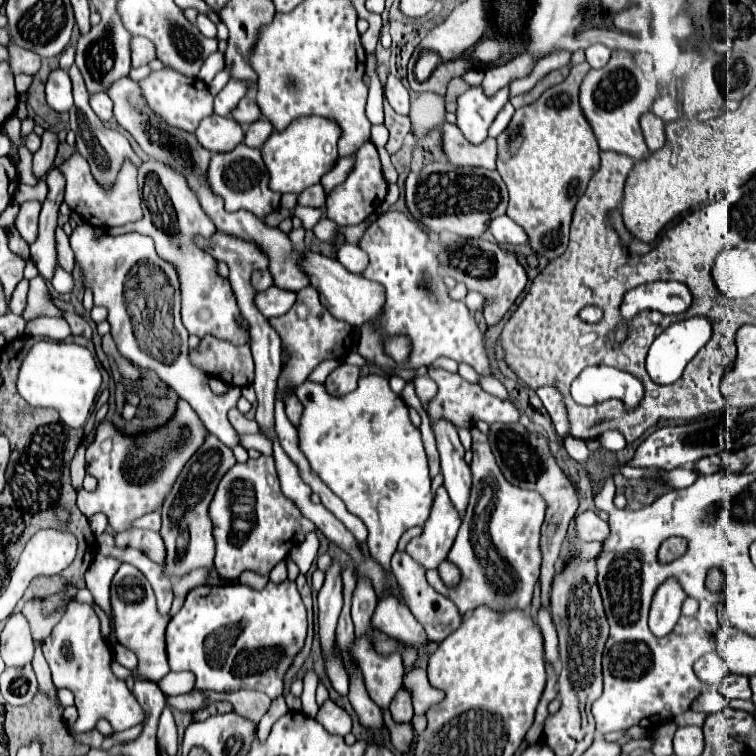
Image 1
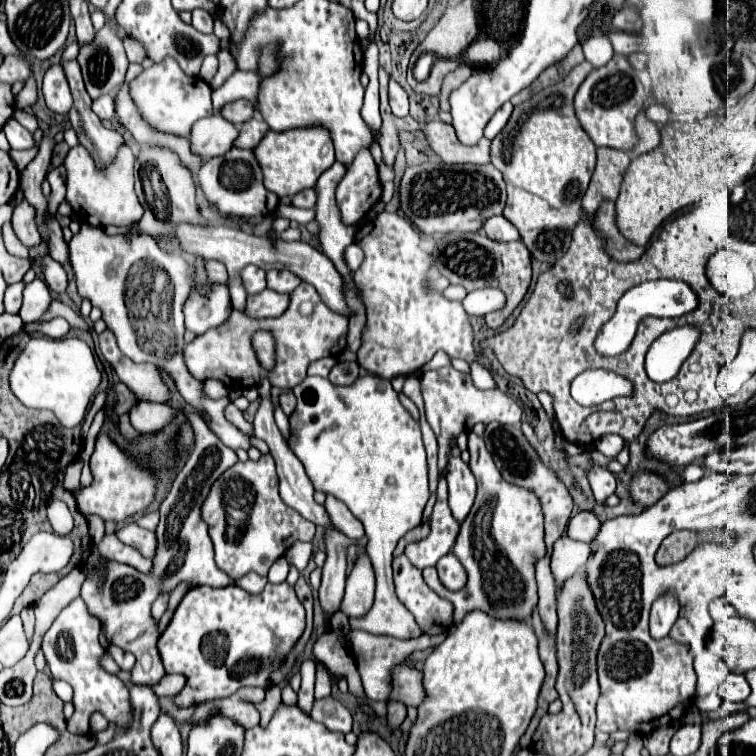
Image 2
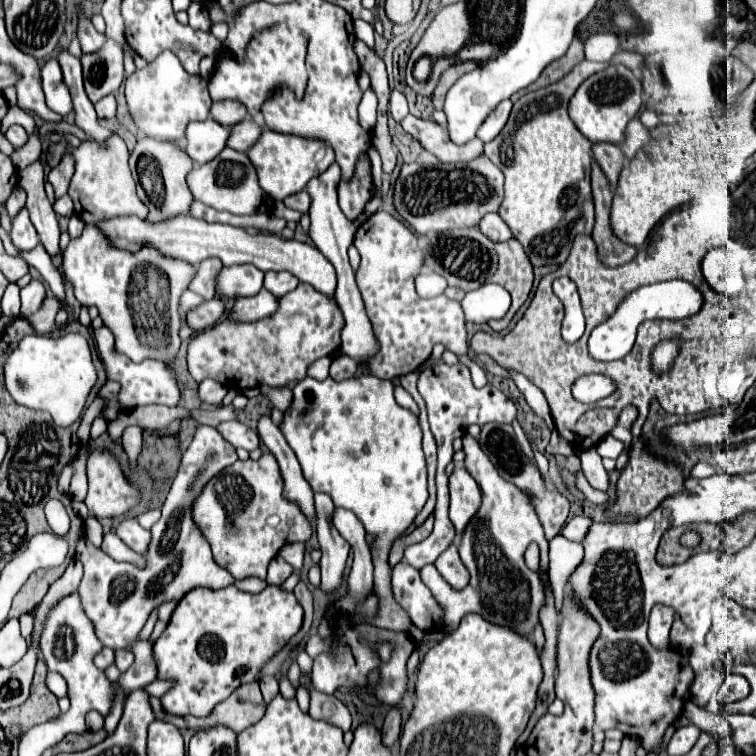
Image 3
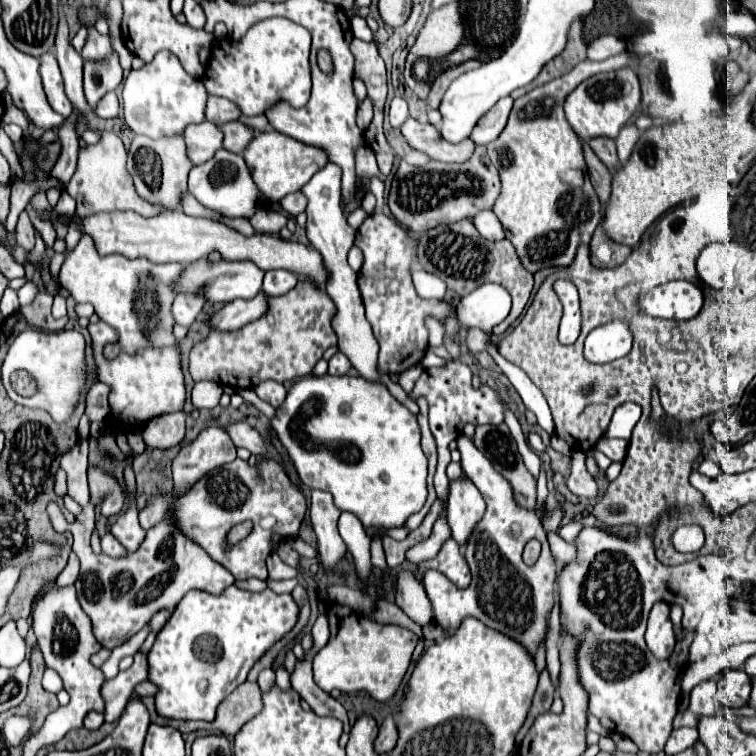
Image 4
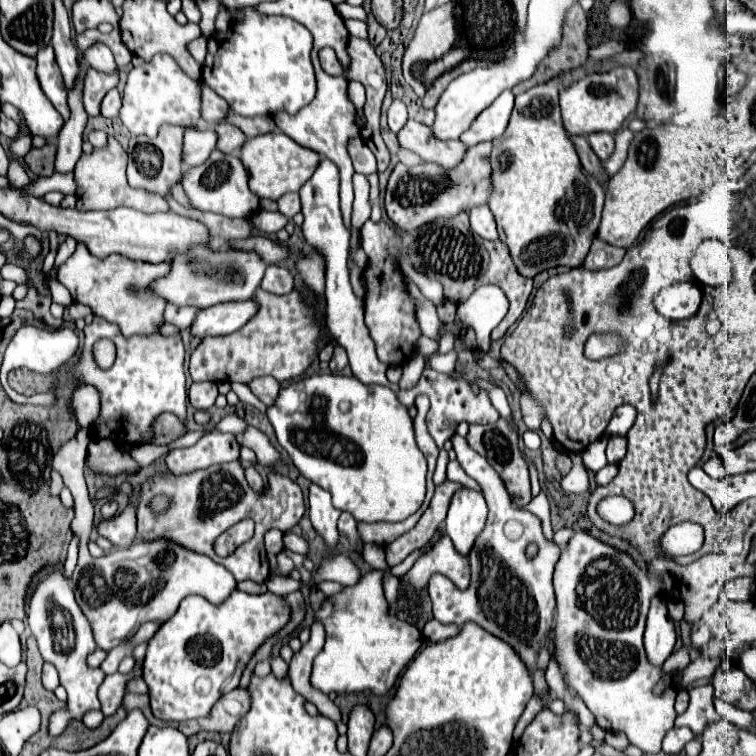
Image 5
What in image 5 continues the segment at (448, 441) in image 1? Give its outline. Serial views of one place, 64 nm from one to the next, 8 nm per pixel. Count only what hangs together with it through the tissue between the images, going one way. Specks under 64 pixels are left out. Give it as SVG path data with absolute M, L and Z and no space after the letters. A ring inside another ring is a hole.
M462 488L452 498L448 518L444 522L444 532L454 542L458 554L468 556L478 534L484 530L488 508L484 496L470 488Z

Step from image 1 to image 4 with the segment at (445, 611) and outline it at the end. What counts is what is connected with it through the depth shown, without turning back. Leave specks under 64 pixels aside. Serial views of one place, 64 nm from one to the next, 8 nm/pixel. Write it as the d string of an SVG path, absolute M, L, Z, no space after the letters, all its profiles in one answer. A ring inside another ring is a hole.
M400 570L398 580L396 580L396 588L394 588L394 598L396 604L420 626L428 624L434 620L434 612L432 612L432 604L426 596L426 590L422 586L422 582L418 582L418 578L408 572L408 570Z

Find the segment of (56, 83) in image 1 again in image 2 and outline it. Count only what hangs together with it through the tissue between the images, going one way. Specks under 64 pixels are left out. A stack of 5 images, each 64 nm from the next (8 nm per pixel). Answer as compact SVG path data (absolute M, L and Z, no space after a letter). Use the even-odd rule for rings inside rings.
M52 64L44 74L42 94L46 106L56 114L68 114L72 108L72 94L68 88L68 80L64 80L64 70L60 64Z

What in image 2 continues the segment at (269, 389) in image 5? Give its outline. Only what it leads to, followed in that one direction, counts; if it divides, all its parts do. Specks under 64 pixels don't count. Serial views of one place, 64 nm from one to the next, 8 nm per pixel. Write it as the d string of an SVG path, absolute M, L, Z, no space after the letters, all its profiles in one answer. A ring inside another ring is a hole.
M288 390L288 392L282 392L282 394L278 396L278 404L280 404L280 408L284 410L284 414L290 416L290 414L294 412L294 408L296 408L296 398L294 398L292 392Z

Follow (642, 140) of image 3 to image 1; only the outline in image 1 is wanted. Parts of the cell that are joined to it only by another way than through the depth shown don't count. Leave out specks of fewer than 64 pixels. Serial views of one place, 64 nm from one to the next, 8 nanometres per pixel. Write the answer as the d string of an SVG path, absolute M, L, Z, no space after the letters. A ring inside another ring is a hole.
M646 112L640 118L640 128L646 134L646 144L650 152L658 150L664 144L664 122L656 118L652 112Z

